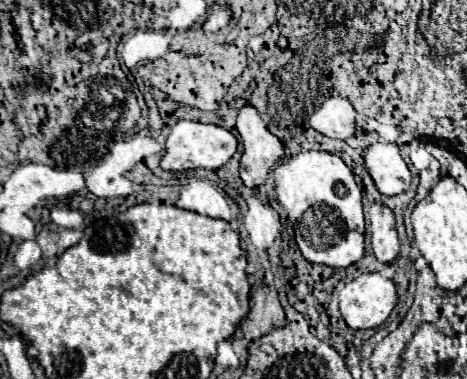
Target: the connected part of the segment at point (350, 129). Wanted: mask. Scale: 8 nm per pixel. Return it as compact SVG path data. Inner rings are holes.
M330 97L310 117L310 125L326 137L348 139L356 131L354 129L354 117L356 117L356 111L348 99Z

